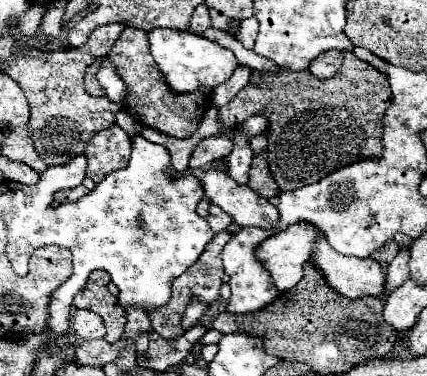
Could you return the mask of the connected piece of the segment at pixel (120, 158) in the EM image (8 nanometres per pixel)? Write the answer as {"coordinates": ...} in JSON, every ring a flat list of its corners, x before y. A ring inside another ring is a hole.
{"coordinates":[[113,123,109,129,97,131,85,147,85,157,89,161,87,177,91,177,95,183,101,183,111,171,125,169,129,155,131,139,117,123]]}

